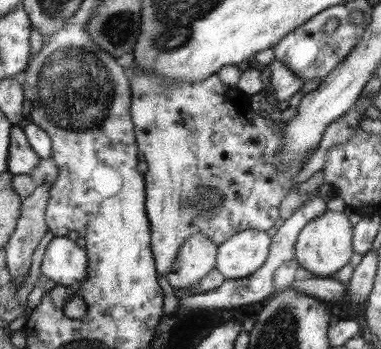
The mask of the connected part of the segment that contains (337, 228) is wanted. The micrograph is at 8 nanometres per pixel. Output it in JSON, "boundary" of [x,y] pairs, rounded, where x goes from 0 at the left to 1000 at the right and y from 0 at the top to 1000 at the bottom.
{"boundary":[[[856,602],[843,622],[822,628],[782,676],[777,736],[785,759],[832,797],[864,797],[913,759],[927,719],[927,650],[913,633],[911,607]]]}

